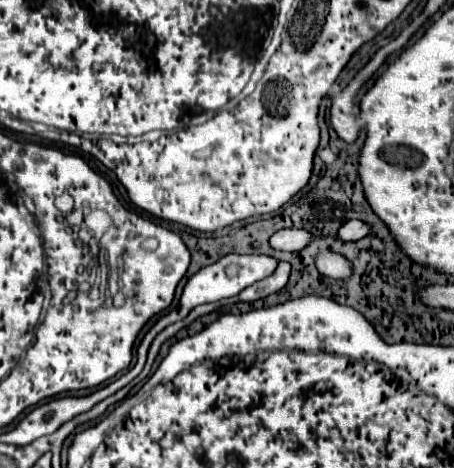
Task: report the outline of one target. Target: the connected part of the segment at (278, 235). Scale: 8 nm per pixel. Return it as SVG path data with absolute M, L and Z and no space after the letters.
M280 229L270 237L270 247L278 251L300 251L304 249L312 237L300 229Z

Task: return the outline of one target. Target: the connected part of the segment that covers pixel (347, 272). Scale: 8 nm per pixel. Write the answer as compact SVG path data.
M320 253L316 257L316 267L324 277L332 279L346 279L352 275L352 265L336 253Z

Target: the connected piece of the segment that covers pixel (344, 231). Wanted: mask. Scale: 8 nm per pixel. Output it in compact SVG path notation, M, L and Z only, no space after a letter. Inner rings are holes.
M348 221L348 223L344 223L344 227L340 227L336 231L336 239L340 239L340 241L358 241L358 239L366 237L368 231L370 231L370 227L366 223Z

